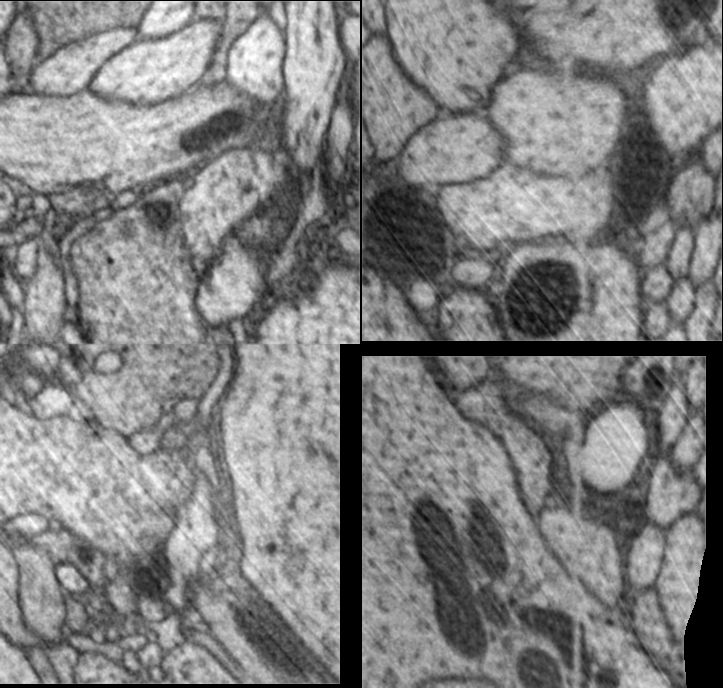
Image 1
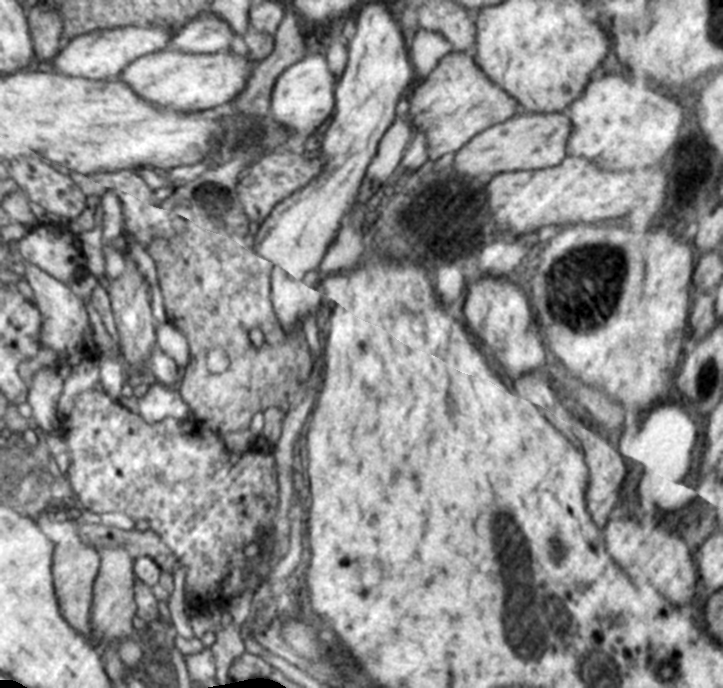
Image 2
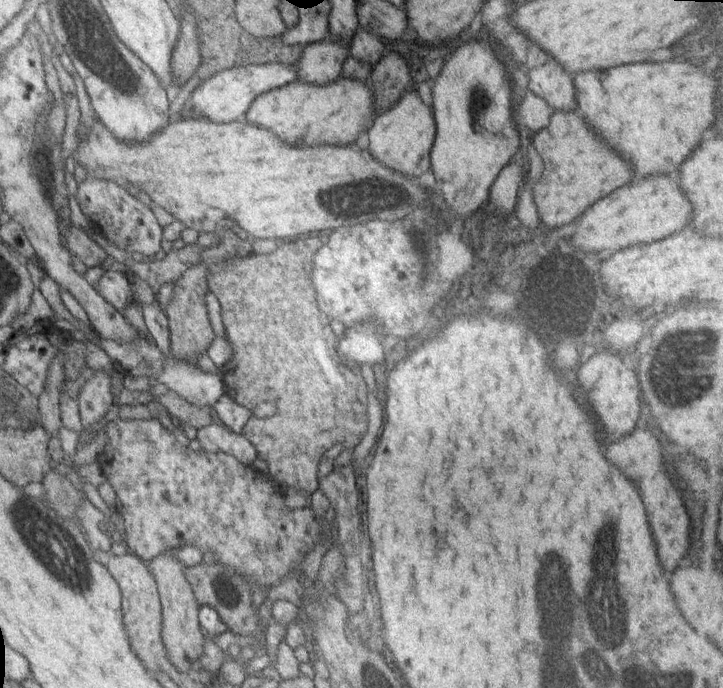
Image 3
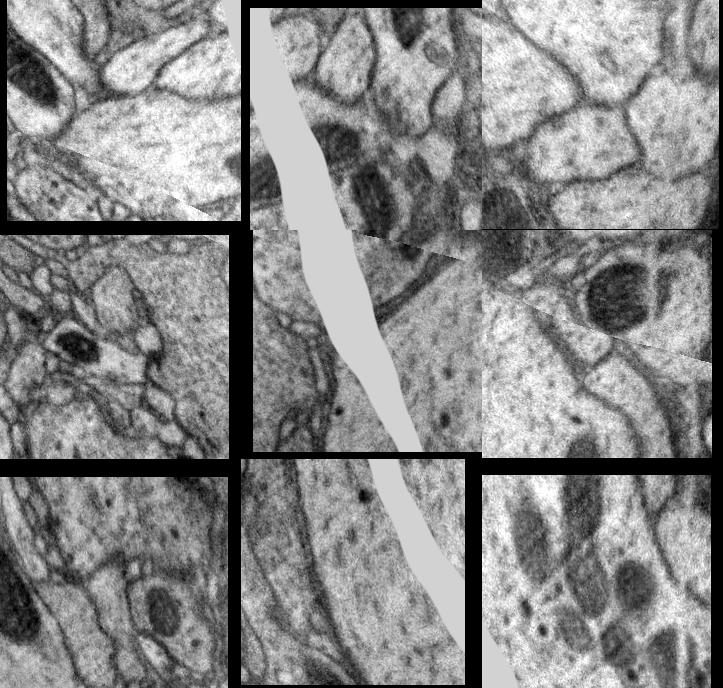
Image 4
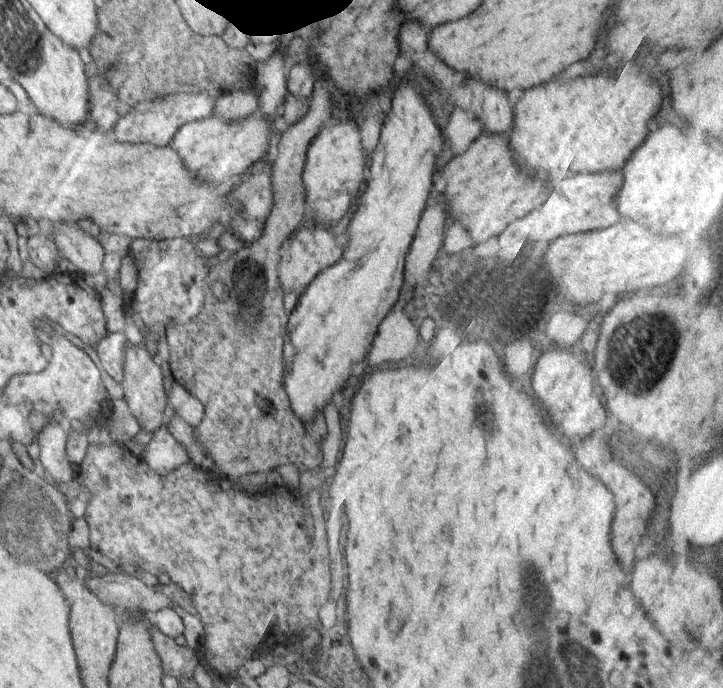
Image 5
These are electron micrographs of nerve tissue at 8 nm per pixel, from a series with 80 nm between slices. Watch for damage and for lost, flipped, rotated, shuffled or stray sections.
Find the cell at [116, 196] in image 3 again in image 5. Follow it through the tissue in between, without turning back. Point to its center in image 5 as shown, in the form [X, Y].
[76, 246]

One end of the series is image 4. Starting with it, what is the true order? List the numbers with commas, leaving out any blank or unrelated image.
4, 3, 1, 2, 5

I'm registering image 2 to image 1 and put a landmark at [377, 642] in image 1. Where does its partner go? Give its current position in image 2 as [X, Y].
[445, 639]

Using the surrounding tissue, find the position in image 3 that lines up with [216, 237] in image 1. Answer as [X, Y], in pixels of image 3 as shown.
[353, 291]

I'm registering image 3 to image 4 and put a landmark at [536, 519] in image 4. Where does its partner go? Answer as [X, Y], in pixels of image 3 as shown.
[563, 554]

